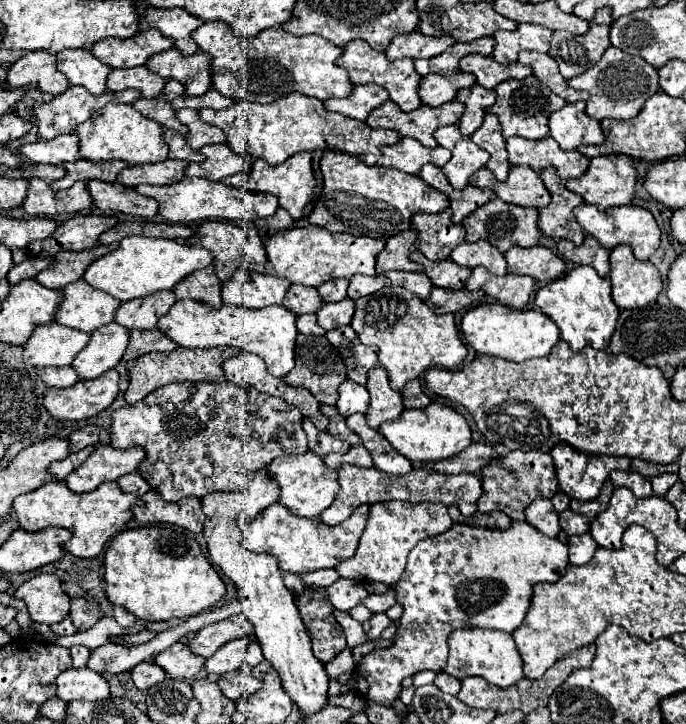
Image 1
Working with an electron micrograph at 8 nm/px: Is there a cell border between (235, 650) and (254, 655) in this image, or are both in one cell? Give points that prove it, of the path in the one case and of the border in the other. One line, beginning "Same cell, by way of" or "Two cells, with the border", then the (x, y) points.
Two cells, with the border (245, 661), (246, 651), (252, 639)

